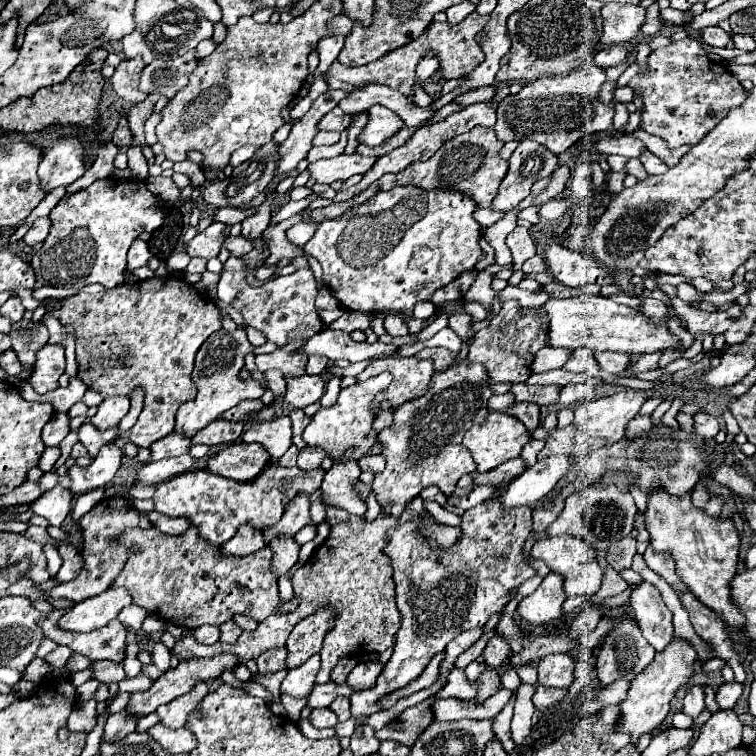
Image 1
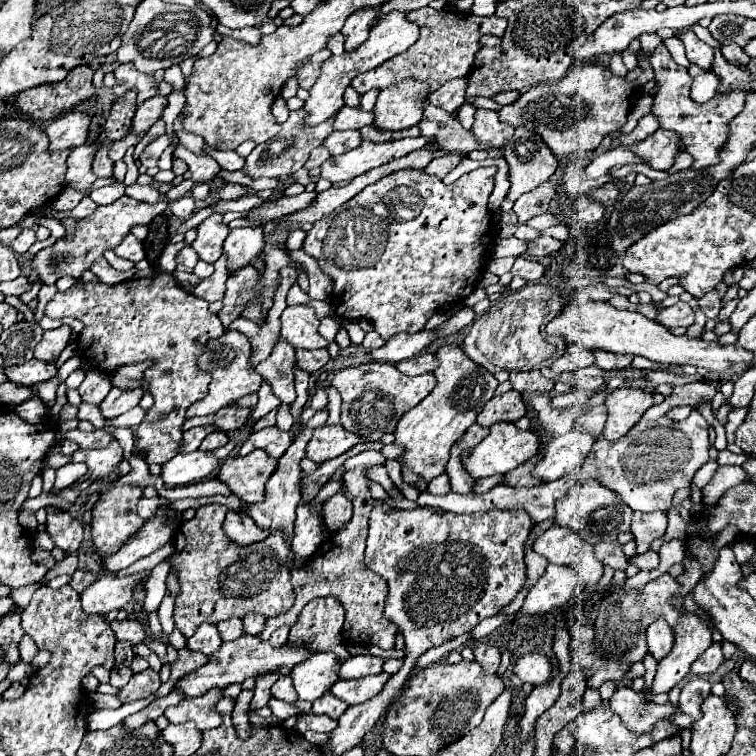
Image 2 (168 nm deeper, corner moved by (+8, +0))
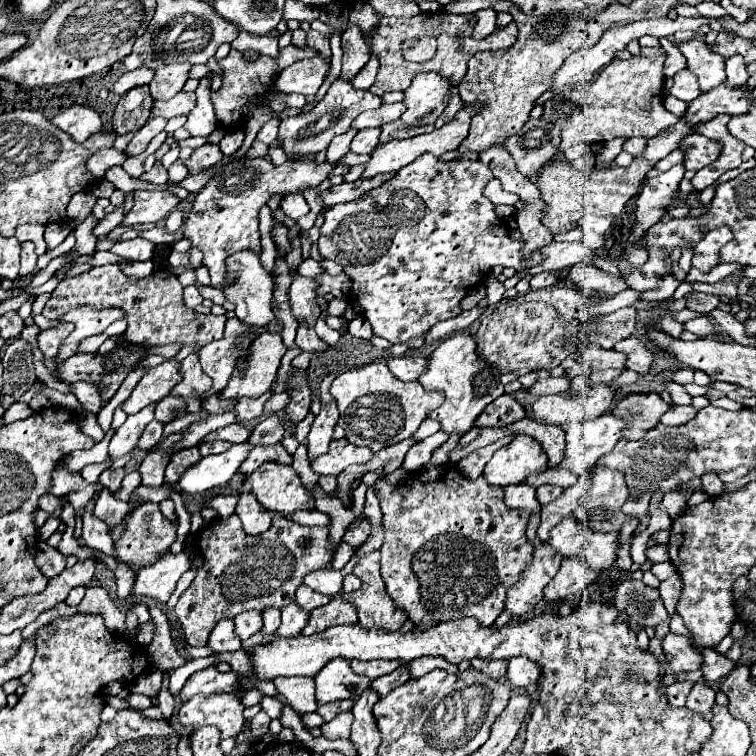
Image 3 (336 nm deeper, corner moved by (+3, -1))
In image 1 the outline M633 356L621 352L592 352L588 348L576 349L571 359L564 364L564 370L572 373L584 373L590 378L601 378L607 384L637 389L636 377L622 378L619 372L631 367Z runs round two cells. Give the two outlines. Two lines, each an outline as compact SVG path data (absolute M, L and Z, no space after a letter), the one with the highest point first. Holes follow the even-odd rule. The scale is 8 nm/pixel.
M588 348L576 349L571 359L564 364L564 370L572 373L584 373L590 378L601 378L607 384L625 386L629 389L637 389L638 379L636 377L622 378L619 375L602 371L595 360L595 353Z
M595 352L595 360L602 371L618 375L631 367L633 356L621 352Z

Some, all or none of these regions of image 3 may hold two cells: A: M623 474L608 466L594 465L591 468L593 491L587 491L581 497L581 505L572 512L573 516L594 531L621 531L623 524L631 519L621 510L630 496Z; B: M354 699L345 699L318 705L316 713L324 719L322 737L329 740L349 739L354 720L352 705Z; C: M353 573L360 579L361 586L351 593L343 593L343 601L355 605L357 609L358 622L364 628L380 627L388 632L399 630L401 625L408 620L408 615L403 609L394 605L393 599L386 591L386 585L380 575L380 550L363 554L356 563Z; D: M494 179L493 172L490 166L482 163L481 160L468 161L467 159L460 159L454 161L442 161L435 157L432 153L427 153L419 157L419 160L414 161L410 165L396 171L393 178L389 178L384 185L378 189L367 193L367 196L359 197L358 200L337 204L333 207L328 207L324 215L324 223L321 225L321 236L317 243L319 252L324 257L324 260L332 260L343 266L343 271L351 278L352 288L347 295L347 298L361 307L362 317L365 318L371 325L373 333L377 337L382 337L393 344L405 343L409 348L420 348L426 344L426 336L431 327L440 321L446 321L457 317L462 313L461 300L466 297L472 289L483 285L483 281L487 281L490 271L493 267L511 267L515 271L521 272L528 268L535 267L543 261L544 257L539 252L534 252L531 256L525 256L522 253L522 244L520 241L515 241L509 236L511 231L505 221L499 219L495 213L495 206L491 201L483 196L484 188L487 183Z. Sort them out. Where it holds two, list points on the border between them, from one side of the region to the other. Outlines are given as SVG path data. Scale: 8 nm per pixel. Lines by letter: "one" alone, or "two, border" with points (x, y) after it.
A: one
B: two, border (351, 710), (347, 709), (339, 712), (331, 720), (325, 722)
C: one
D: one

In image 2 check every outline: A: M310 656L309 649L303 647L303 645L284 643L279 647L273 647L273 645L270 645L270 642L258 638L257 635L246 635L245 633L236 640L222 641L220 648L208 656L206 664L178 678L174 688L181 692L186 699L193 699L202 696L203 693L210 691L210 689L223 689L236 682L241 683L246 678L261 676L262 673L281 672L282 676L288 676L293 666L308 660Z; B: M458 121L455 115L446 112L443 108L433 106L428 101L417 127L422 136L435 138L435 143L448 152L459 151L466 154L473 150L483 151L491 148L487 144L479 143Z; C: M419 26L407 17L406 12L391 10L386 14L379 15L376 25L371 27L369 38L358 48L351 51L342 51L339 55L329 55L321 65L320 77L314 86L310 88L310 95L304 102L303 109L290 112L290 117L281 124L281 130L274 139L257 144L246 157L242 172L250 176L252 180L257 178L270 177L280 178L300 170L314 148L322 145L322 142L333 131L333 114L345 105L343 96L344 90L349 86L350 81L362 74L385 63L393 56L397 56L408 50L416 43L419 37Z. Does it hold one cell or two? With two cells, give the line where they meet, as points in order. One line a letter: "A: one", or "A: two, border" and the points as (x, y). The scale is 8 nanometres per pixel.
A: one
B: one
C: two, border (303, 109), (304, 116), (302, 122), (306, 126), (315, 125), (328, 117), (332, 117)

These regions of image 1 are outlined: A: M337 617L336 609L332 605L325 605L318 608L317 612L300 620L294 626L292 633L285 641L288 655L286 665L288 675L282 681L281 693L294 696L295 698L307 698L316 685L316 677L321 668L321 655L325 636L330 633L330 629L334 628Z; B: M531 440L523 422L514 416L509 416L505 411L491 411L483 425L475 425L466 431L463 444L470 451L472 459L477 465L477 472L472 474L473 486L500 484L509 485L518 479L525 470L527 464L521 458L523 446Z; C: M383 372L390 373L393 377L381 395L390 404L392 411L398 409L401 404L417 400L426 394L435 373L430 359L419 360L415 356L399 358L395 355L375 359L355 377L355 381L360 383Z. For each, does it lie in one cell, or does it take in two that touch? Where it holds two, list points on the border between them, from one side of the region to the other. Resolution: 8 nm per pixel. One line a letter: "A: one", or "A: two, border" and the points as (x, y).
A: two, border (319, 653), (314, 653), (300, 665), (289, 669)
B: two, border (520, 457), (508, 459), (485, 472), (477, 471)
C: one

